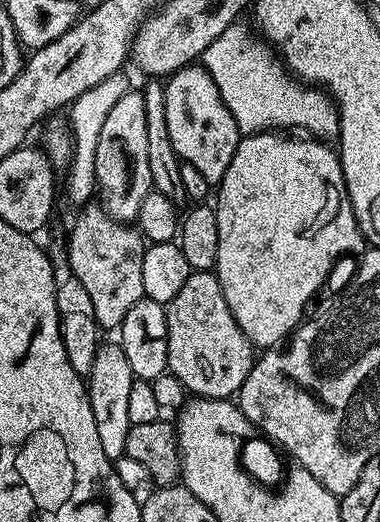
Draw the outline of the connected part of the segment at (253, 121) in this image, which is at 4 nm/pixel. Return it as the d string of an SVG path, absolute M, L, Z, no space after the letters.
M236 22L228 26L201 57L203 67L213 82L217 82L217 90L221 90L221 98L225 106L229 106L229 114L233 114L240 133L308 128L311 131L308 133L317 134L320 141L330 141L339 126L339 110L335 101L324 89L300 83L287 71L286 64L270 44L260 39L250 27L242 28L241 25Z

